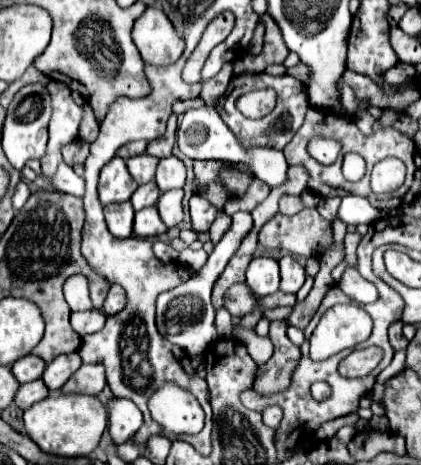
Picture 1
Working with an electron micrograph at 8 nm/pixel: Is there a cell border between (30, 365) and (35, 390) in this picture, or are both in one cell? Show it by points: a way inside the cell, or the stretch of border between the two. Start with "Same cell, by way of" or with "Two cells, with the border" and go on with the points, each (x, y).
Two cells, with the border (21, 384), (29, 383), (30, 381), (36, 381), (36, 379), (42, 378)

